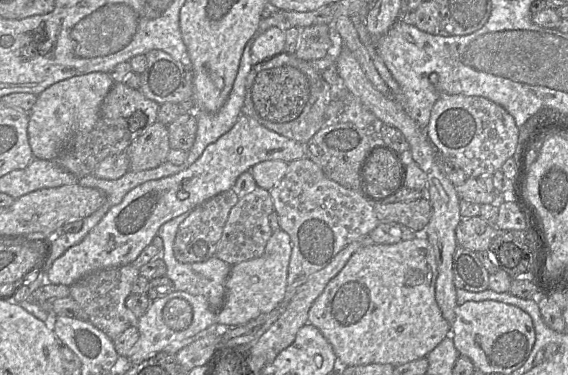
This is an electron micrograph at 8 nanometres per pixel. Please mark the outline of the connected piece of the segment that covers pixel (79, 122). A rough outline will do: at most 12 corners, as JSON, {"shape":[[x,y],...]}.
{"shape":[[93,72],[54,83],[28,112],[34,158],[90,132],[114,84]]}

